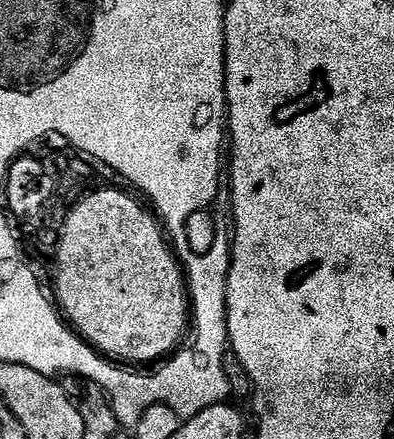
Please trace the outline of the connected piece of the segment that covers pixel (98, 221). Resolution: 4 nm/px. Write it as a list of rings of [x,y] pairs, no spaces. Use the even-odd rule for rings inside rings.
[[[96,193],[72,213],[72,221],[64,229],[64,245],[60,245],[60,297],[76,325],[92,337],[92,348],[124,363],[167,358],[185,340],[184,328],[190,325],[189,294],[180,277],[176,277],[176,265],[172,265],[168,249],[164,249],[156,225],[121,193]],[[88,217],[92,217],[92,229],[83,229]]]

